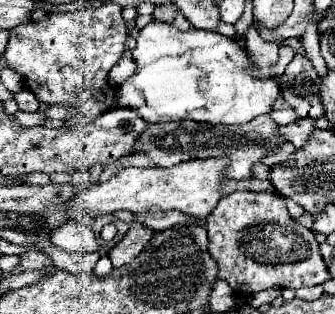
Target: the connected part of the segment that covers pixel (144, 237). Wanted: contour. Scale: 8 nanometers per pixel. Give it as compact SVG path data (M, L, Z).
M123 211L123 215L115 215L115 217L129 225L127 235L109 251L109 259L111 259L113 267L121 267L121 265L127 265L129 261L133 261L143 251L143 247L153 239L155 231L145 229L141 223L133 221L133 215L129 211Z

